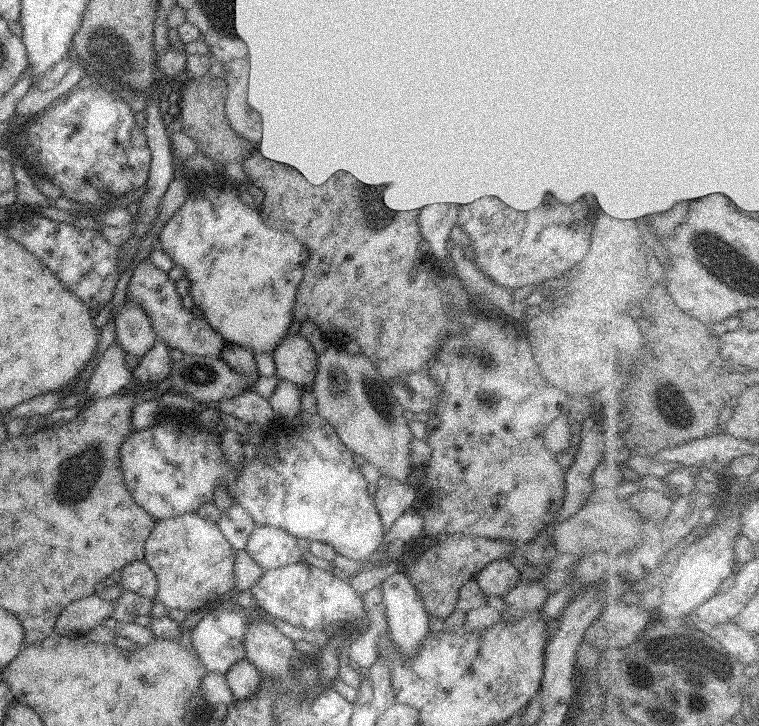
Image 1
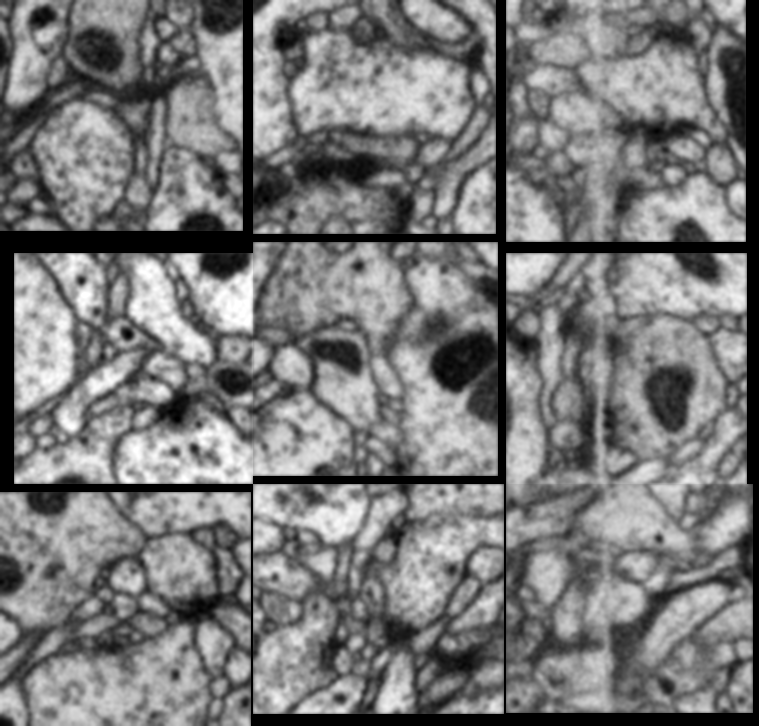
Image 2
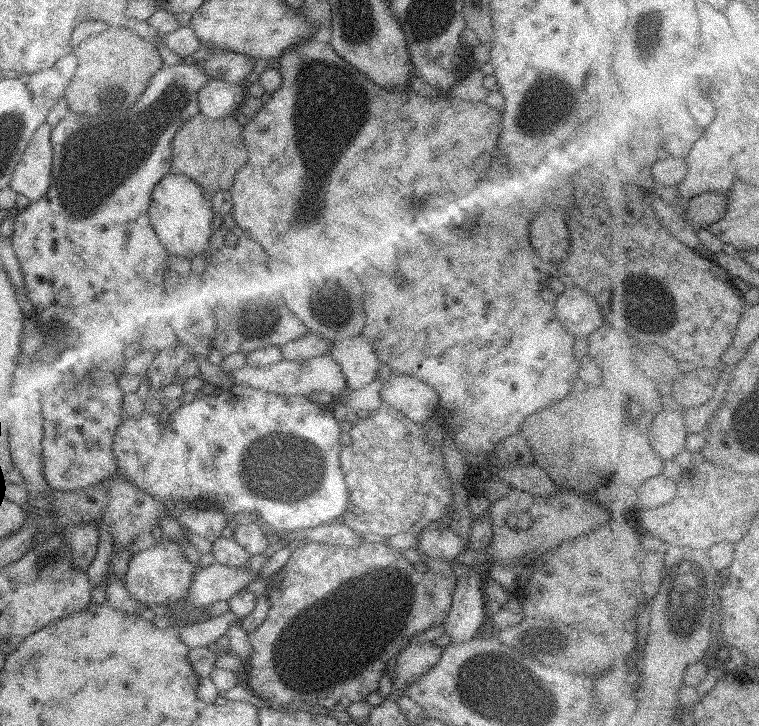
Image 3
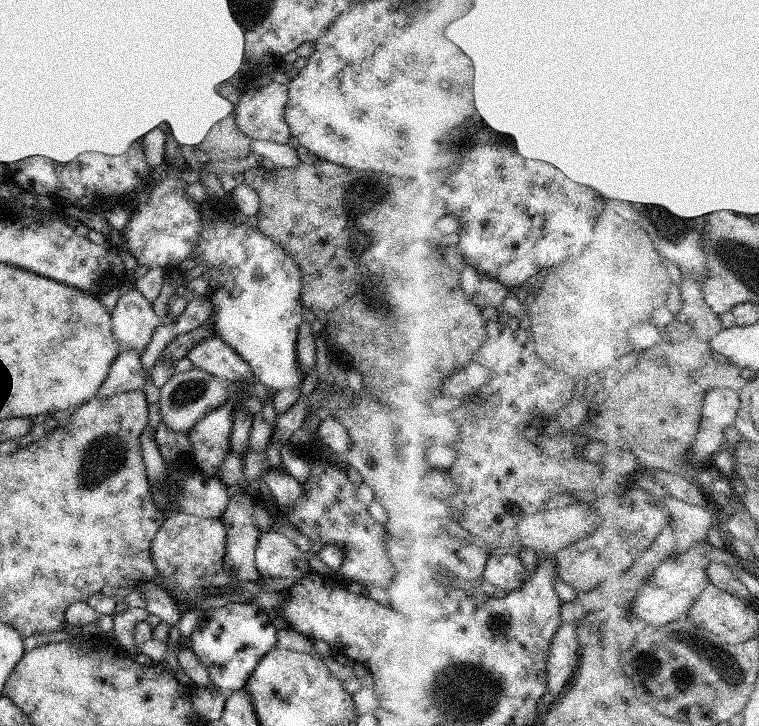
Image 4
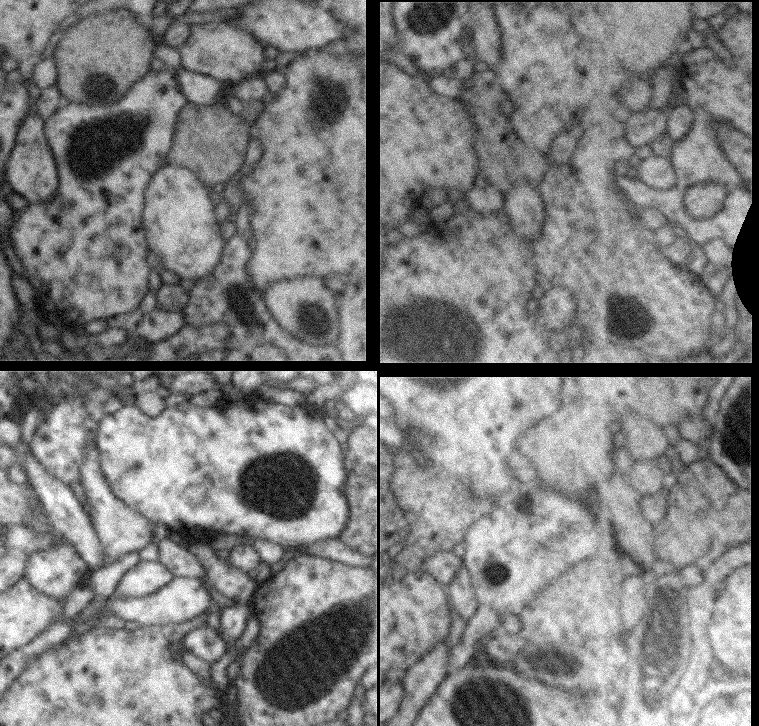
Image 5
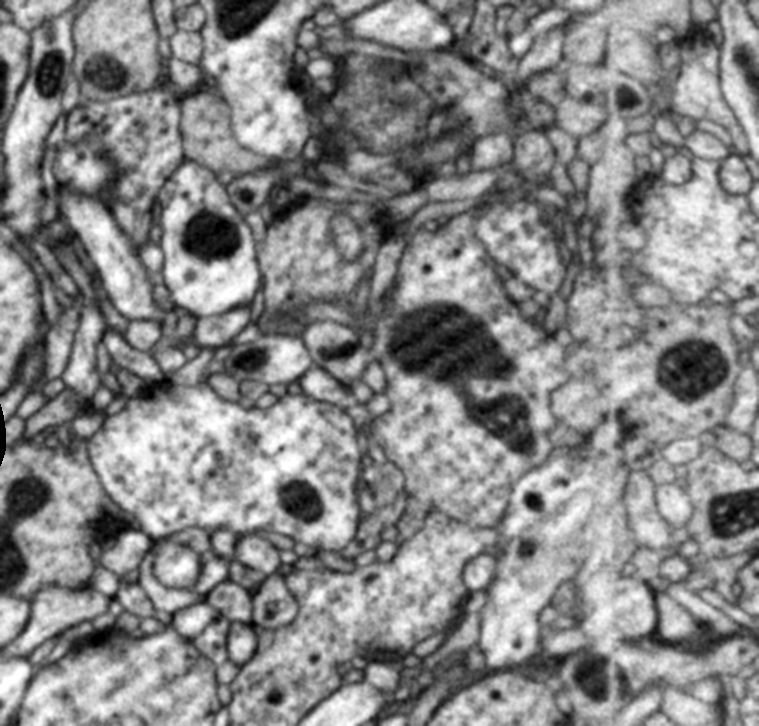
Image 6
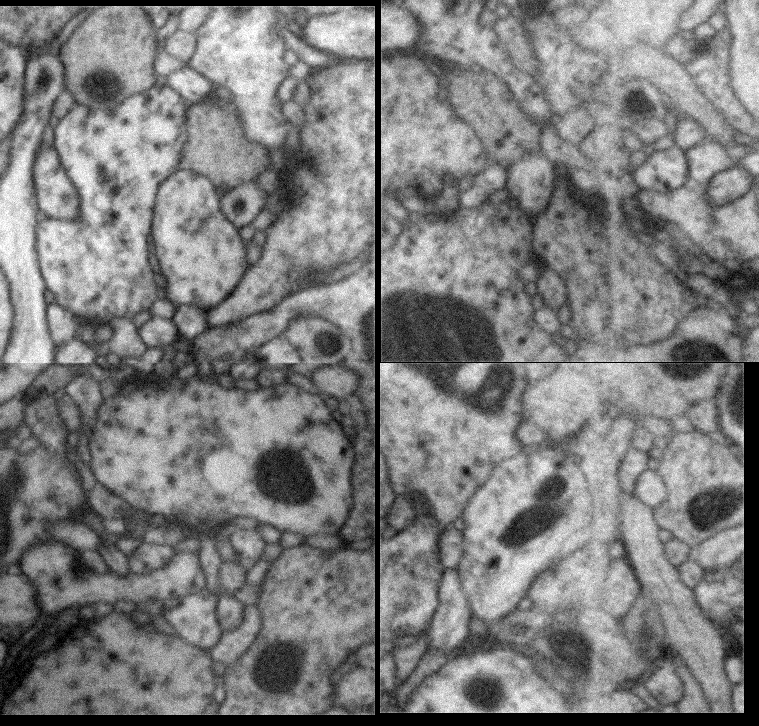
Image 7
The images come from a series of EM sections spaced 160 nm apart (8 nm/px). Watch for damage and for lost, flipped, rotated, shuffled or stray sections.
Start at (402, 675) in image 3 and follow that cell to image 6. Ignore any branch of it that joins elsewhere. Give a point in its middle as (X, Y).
(328, 724)

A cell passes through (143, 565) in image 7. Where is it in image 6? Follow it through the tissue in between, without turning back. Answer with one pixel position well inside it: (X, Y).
(173, 567)

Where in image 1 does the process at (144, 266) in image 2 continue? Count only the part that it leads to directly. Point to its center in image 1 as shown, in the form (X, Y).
(149, 288)

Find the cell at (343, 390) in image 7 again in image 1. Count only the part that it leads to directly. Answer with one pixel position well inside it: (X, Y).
(296, 362)

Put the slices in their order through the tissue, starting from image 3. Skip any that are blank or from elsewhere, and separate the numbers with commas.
3, 5, 7, 6, 2, 1, 4

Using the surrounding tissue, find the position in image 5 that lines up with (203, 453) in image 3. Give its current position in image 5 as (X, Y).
(193, 464)

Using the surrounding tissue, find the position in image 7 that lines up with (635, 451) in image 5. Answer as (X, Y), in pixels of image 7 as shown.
(628, 423)

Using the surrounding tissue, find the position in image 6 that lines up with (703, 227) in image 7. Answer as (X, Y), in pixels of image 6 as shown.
(702, 229)

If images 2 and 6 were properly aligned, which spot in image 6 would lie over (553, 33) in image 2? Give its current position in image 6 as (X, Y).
(566, 33)

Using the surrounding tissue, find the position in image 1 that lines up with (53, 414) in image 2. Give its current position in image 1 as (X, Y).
(40, 403)

